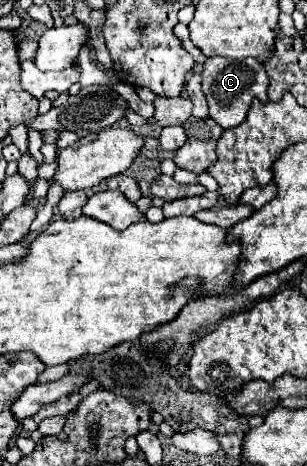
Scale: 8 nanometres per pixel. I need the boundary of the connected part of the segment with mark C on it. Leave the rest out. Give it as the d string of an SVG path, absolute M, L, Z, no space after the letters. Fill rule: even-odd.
M208 58L202 70L202 92L210 106L210 118L220 124L224 130L234 128L244 122L252 100L266 102L268 74L258 60L228 60L228 58Z

